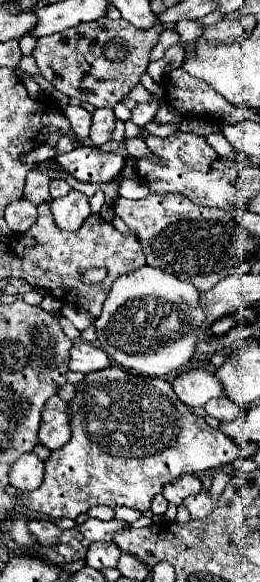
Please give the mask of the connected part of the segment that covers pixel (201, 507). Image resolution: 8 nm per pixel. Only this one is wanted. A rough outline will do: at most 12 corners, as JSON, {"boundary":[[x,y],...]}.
{"boundary":[[199,492],[183,500],[191,518],[205,518],[217,508],[217,496]]}

